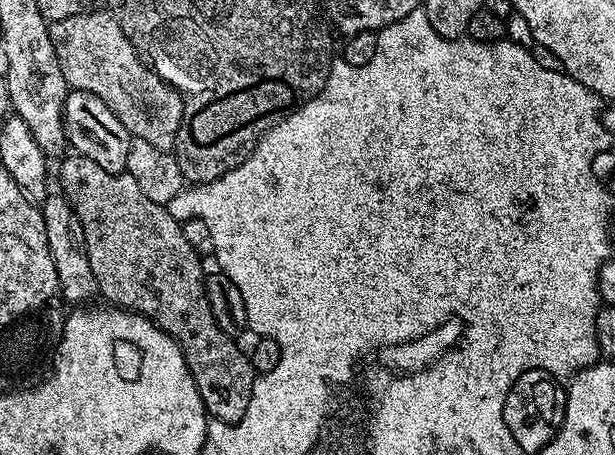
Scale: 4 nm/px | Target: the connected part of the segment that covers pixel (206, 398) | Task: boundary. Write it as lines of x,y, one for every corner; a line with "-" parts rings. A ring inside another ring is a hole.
65,156
60,159
61,162
61,186
60,193
65,195
65,199
75,208
75,212
79,216
79,224
83,224
83,240
87,240
87,260
91,260
91,272
97,281
97,294
105,297
106,303
112,304
114,307
123,310
132,310
134,314
143,314
147,318
152,318
163,332
167,332
179,344
179,348
185,357
185,363
189,366
191,376
195,380
195,388
199,388
199,396
205,405
205,413
210,419
219,422
235,423
240,420
247,412
247,404
251,404
253,399
253,380
255,371
248,353
245,354
236,346
234,339
223,332
223,328
219,328
219,324
215,320
215,316
211,312
211,304
205,295
205,279
206,271
201,271
202,255
195,253
191,248
191,244
187,244
187,236
183,236
183,228
181,222
176,218
172,218
168,209
162,203
147,200
147,196
143,193
143,188
139,188
139,184
135,184
135,176
131,176
128,172
123,174
112,174
103,168
99,168
99,164
95,164
91,160
80,156

